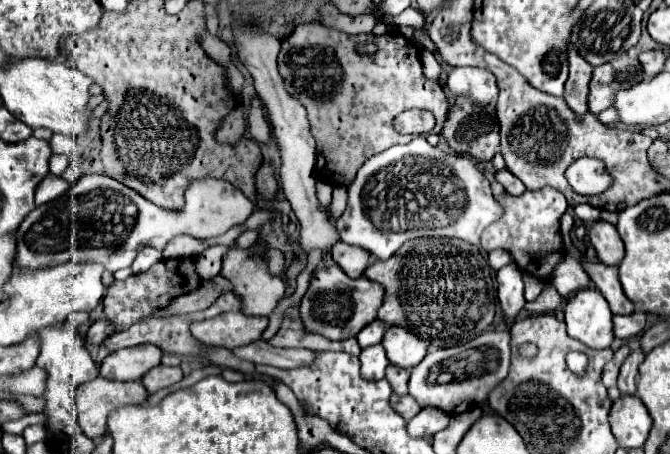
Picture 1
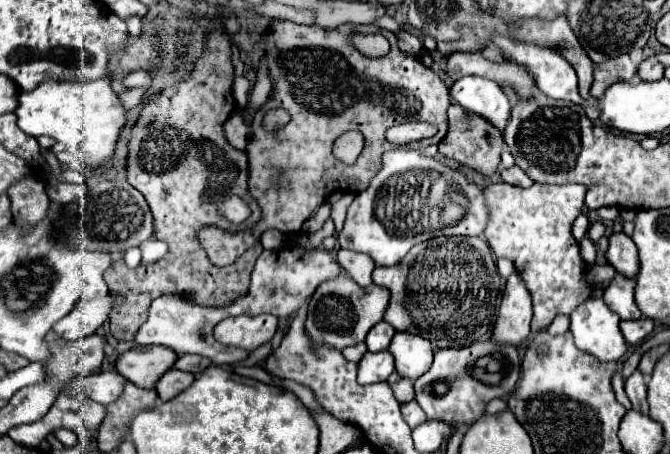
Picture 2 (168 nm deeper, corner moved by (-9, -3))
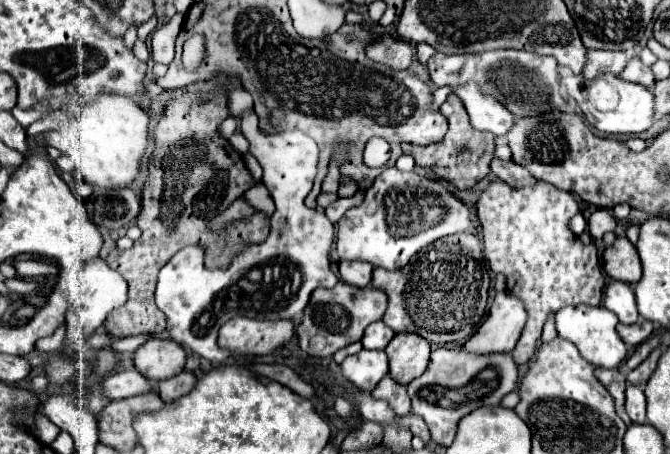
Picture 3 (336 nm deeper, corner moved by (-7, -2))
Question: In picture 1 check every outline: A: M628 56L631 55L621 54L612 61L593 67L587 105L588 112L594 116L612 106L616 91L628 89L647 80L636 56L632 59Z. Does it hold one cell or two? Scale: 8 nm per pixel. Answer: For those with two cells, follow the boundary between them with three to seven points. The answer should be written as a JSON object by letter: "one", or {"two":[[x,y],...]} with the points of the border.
{"A":"one"}

